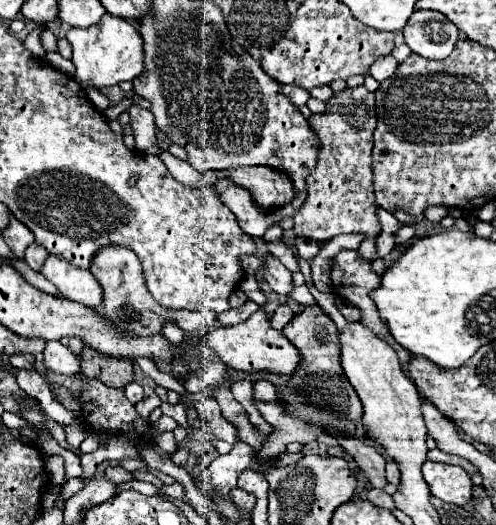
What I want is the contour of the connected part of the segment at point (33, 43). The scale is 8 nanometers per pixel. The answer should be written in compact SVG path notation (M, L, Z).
M37 27L37 29L31 31L31 33L27 35L27 39L23 41L23 45L25 45L35 57L41 57L41 59L45 57L45 49L43 49L41 43L39 43L39 33L41 33L43 29L45 29L45 27Z

